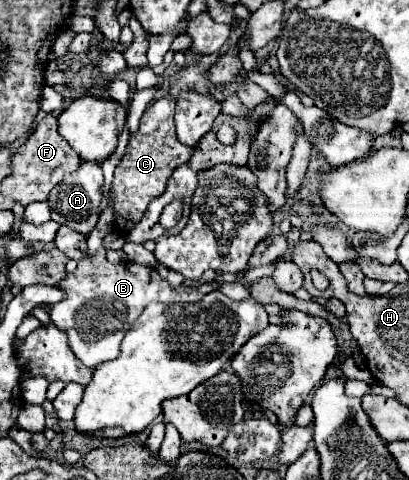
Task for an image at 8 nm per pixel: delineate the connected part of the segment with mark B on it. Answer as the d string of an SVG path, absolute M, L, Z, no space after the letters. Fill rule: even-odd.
M101 247L93 259L79 261L77 269L73 273L69 273L67 279L59 285L67 293L67 299L61 301L61 303L49 305L49 315L51 315L51 321L55 323L55 327L61 329L69 337L69 347L79 357L79 361L83 365L87 365L89 369L95 369L99 363L111 361L111 359L115 359L115 357L121 355L121 339L123 339L125 331L131 329L131 325L137 321L137 317L143 313L143 309L149 303L157 301L157 303L165 303L167 305L167 303L177 303L177 301L199 301L205 293L213 291L219 283L221 281L217 277L215 283L199 285L199 287L183 285L181 289L175 291L175 289L171 289L167 285L167 281L163 281L159 277L159 273L153 267L137 265L137 263L131 263L131 261L125 261L125 263L119 263L119 265L109 263L107 257L105 257L105 247Z

